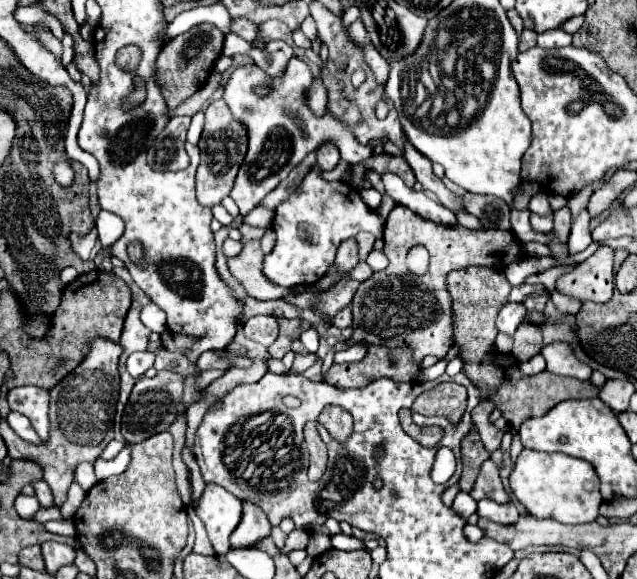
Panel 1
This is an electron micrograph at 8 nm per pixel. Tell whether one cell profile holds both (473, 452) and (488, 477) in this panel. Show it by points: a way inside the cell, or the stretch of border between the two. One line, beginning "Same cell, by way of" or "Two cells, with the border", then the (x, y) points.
Two cells, with the border (469, 492), (472, 490), (472, 487), (476, 482), (482, 463), (484, 463), (484, 461), (487, 461), (490, 458)

